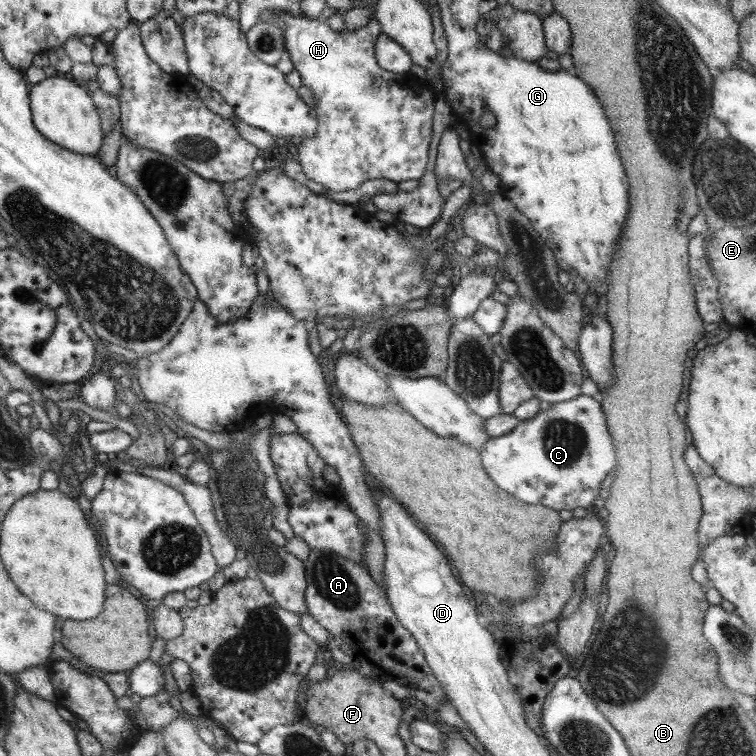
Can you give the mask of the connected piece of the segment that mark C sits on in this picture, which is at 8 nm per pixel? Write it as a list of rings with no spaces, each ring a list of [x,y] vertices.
[[[580,395],[568,401],[551,404],[534,418],[519,421],[514,430],[498,438],[491,437],[480,448],[480,459],[488,476],[502,490],[529,505],[542,505],[557,511],[585,508],[595,510],[601,503],[610,476],[616,468],[616,448],[610,436],[601,401]]]

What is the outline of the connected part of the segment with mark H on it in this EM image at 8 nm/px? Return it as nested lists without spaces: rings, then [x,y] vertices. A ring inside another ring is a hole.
[[[375,4],[368,5],[368,8],[372,12],[368,25],[340,32],[332,30],[327,21],[320,22],[303,14],[270,9],[261,10],[259,14],[260,21],[274,21],[282,29],[286,51],[301,76],[302,84],[316,96],[313,108],[318,122],[316,133],[302,140],[293,151],[293,157],[300,162],[304,174],[312,182],[322,184],[332,192],[356,190],[366,180],[374,178],[386,178],[396,183],[402,180],[419,181],[428,165],[436,93],[429,83],[412,72],[396,74],[379,65],[375,44],[382,30],[375,16]]]

